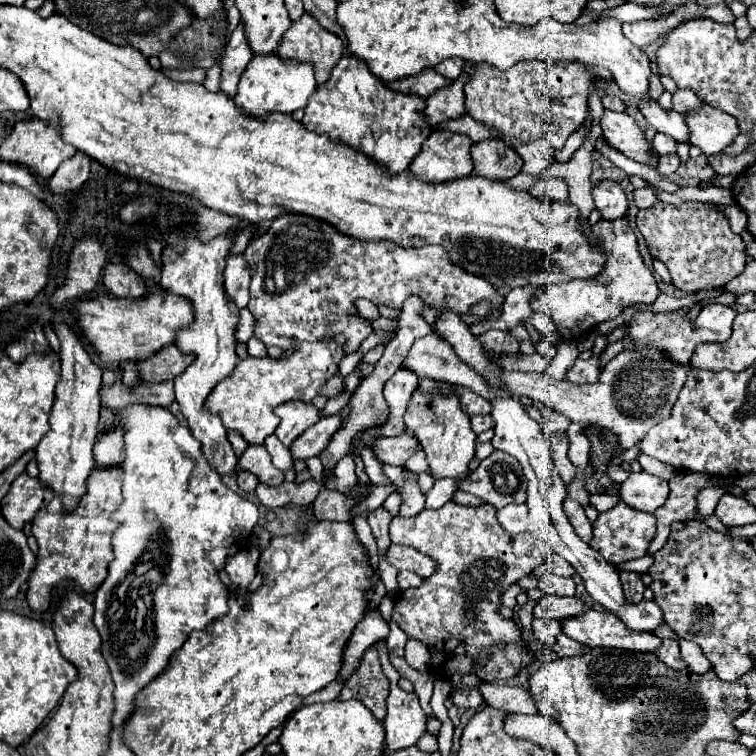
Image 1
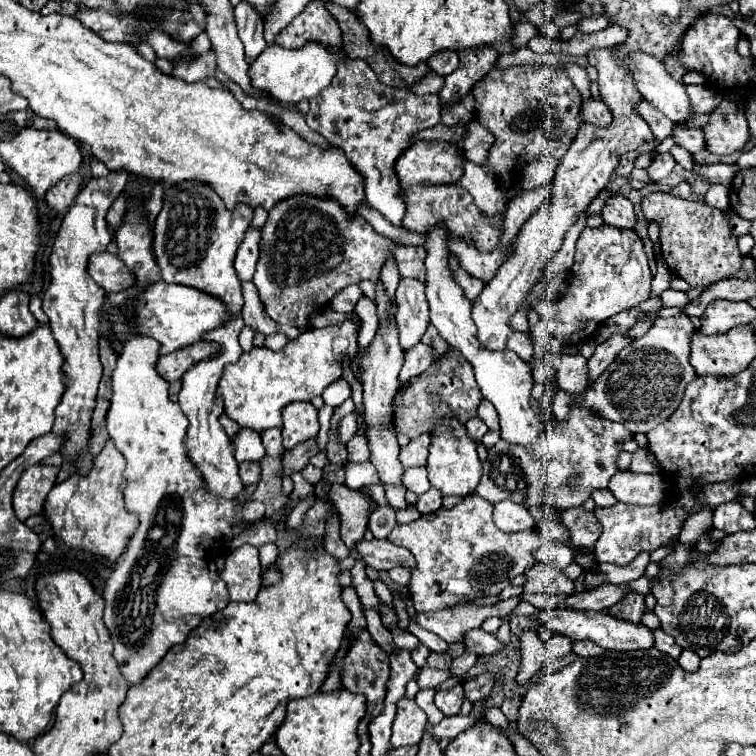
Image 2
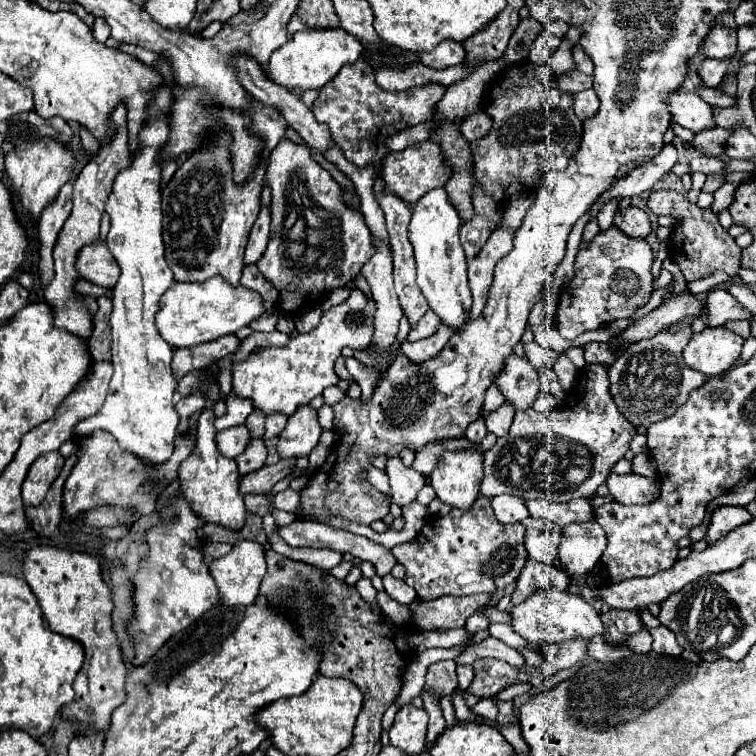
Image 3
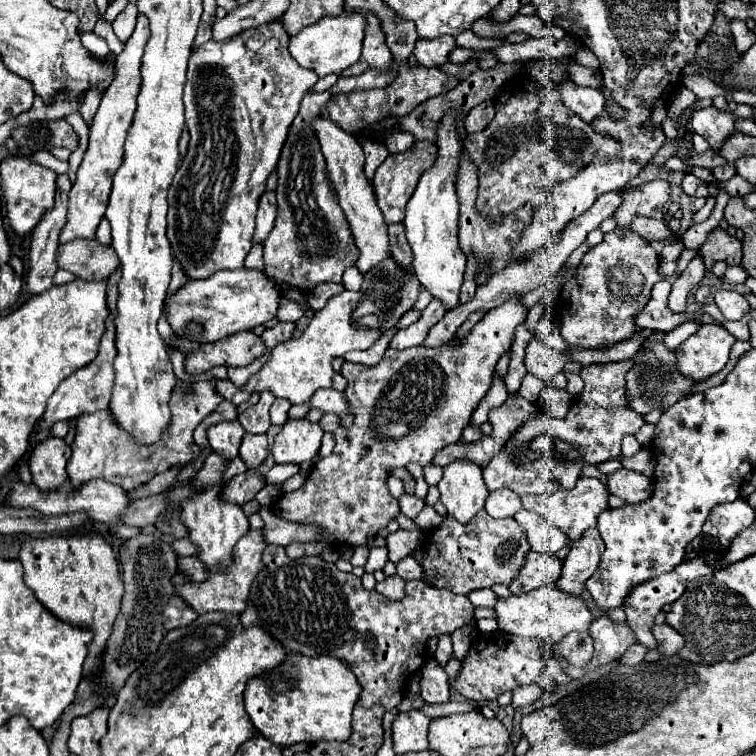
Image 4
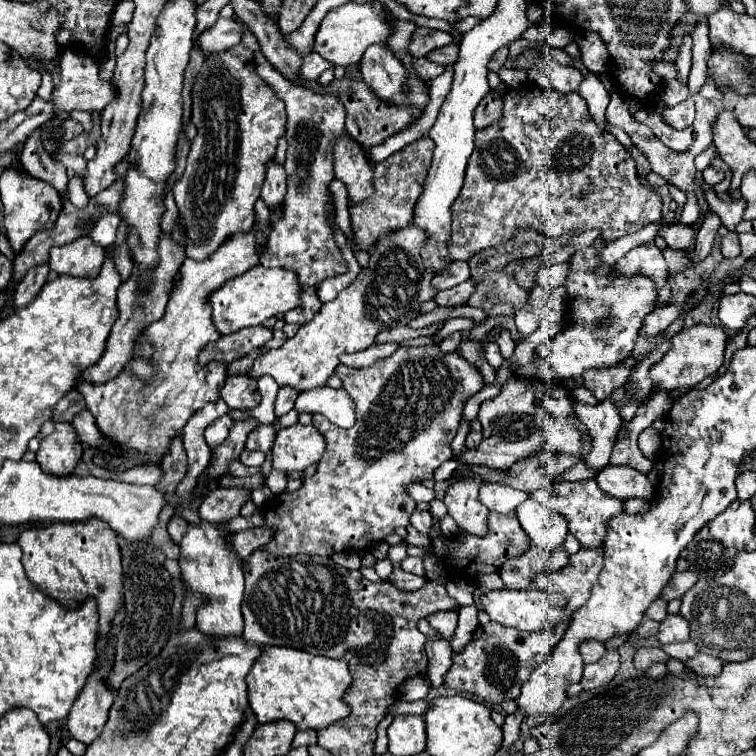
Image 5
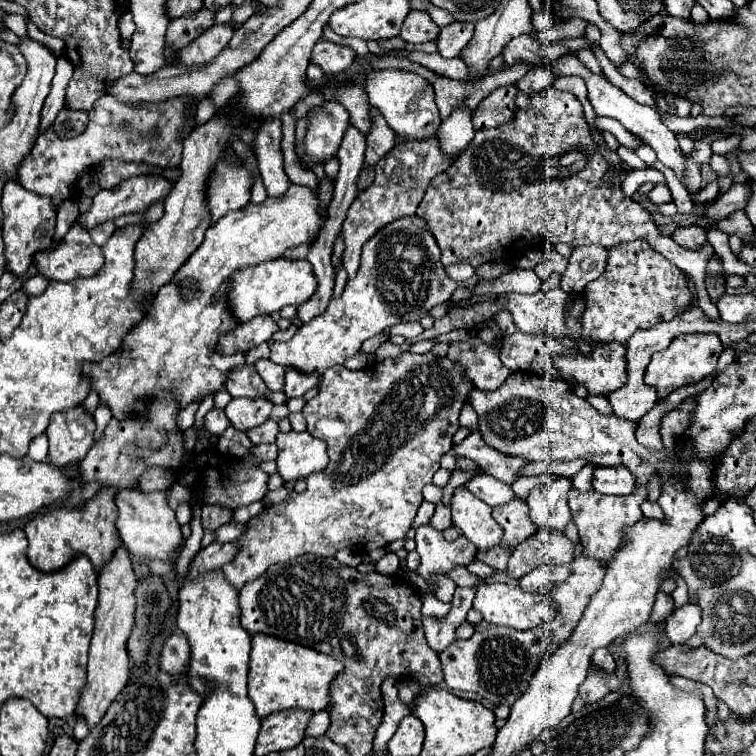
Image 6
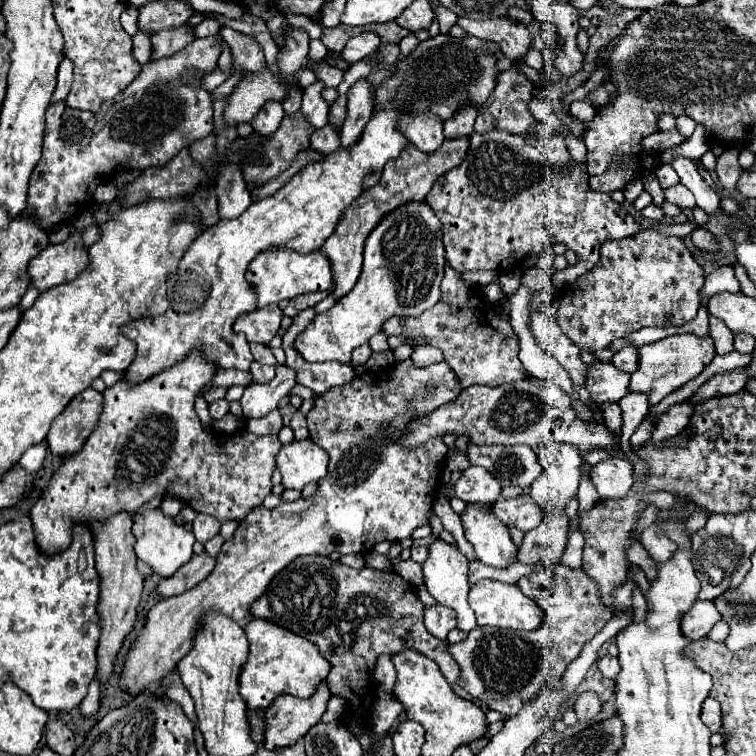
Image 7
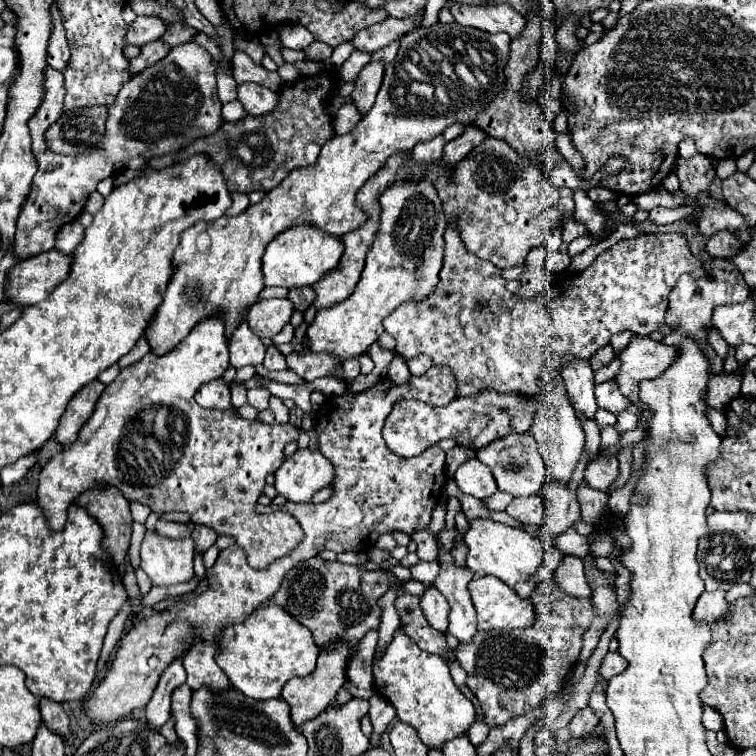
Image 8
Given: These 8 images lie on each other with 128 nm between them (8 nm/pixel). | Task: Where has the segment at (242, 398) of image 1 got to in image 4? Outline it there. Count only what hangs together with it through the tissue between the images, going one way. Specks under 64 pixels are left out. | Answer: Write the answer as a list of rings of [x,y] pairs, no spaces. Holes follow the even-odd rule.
[[[392,256],[384,258],[376,268],[364,274],[360,292],[344,290],[342,294],[332,296],[322,310],[318,310],[308,328],[292,340],[278,344],[268,362],[250,376],[244,384],[246,390],[262,392],[272,390],[274,396],[286,398],[292,404],[306,402],[318,388],[332,386],[332,360],[344,356],[350,350],[368,350],[384,330],[398,324],[398,320],[412,310],[420,294],[420,282],[412,270],[404,270],[394,262]]]

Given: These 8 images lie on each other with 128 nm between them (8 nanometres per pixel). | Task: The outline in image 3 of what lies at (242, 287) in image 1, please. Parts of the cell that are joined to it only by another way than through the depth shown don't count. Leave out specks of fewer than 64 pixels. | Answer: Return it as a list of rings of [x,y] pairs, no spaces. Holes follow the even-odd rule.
[[[262,206],[260,214],[258,214],[258,220],[256,220],[252,232],[250,232],[250,238],[248,238],[246,256],[244,256],[246,264],[258,262],[258,258],[264,254],[264,250],[268,246],[268,238],[270,238],[270,220],[272,220],[270,208]]]

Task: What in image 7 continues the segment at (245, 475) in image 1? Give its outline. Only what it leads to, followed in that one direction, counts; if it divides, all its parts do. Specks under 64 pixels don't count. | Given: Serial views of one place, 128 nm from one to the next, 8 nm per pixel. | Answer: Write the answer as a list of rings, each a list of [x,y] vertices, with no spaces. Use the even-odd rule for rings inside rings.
[[[272,410],[270,414],[262,416],[262,418],[252,418],[246,422],[246,428],[252,430],[258,436],[264,434],[278,434],[278,430],[282,428],[282,416],[278,410]]]

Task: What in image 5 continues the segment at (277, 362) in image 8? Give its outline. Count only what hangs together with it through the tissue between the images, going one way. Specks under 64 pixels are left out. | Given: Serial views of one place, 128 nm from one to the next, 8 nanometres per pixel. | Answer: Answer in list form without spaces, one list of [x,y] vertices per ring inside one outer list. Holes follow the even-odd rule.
[[[228,376],[222,386],[222,398],[230,408],[256,408],[260,394],[252,376]]]

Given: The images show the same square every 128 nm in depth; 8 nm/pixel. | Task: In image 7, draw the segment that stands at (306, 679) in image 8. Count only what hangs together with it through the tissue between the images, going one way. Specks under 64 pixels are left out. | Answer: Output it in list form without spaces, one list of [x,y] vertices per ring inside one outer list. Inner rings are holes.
[[[326,680],[316,686],[316,692],[310,698],[280,694],[266,710],[266,746],[292,746],[314,724],[320,722],[330,696],[332,694]]]

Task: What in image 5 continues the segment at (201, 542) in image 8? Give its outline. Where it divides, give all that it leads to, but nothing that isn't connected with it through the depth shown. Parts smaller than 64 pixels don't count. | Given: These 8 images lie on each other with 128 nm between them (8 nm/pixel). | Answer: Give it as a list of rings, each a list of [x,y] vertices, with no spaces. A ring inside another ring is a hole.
[[[218,488],[202,502],[198,514],[204,522],[228,522],[240,514],[242,504],[250,498],[250,490],[244,488]]]

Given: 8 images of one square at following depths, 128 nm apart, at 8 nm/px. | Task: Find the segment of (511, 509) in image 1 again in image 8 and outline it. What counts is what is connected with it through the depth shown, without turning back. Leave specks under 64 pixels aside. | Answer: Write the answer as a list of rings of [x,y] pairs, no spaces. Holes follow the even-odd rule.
[[[476,456],[468,458],[458,468],[454,478],[456,478],[458,488],[464,494],[470,494],[474,498],[488,498],[488,496],[492,496],[498,490],[490,468],[484,466],[484,462],[480,462]]]

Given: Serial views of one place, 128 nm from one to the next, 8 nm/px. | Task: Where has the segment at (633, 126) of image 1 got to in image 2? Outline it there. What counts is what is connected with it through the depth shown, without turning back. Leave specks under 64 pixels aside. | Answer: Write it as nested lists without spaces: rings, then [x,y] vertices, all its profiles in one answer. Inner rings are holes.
[[[588,98],[582,104],[580,118],[582,122],[590,122],[596,126],[608,126],[608,122],[612,120],[612,116],[608,114],[608,106],[604,106],[602,100],[594,100],[594,98]]]

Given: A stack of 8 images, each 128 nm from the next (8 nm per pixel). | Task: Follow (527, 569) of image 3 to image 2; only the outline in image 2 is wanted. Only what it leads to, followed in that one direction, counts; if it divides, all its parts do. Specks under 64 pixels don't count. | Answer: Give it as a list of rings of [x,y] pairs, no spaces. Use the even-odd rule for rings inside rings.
[[[536,562],[526,570],[526,584],[522,594],[572,594],[574,584],[560,570]],[[522,594],[510,600],[502,600],[496,606],[462,606],[454,610],[416,612],[414,620],[428,632],[438,634],[446,642],[458,642],[468,630],[480,628],[488,616],[508,616],[522,602]]]

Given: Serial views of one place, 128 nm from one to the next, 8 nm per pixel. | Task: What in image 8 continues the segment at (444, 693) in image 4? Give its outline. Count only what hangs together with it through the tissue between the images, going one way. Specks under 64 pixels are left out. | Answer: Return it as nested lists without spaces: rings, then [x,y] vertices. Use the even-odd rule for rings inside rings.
[[[434,584],[426,586],[426,590],[422,594],[422,600],[420,600],[420,606],[422,606],[424,616],[426,616],[426,620],[430,622],[432,628],[436,628],[440,632],[448,630],[450,606],[448,606],[446,598],[442,596],[442,592]]]

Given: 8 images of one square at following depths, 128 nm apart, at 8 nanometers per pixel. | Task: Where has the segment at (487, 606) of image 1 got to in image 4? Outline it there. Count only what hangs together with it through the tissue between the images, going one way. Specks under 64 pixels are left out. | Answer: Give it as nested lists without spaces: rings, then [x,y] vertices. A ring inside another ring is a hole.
[[[484,510],[472,518],[468,526],[460,524],[456,518],[448,516],[444,524],[436,530],[430,530],[422,542],[424,558],[420,564],[424,566],[424,582],[448,588],[456,594],[468,594],[470,590],[490,588],[492,584],[512,582],[518,574],[524,558],[530,550],[524,530],[514,522],[514,518],[496,520],[488,516]],[[470,534],[478,538],[478,542],[470,542]]]

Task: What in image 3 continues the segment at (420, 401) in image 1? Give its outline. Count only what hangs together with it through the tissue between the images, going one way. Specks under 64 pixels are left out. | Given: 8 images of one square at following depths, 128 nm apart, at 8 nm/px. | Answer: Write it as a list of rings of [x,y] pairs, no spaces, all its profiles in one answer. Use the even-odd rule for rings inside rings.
[[[476,450],[444,452],[430,474],[430,484],[444,504],[468,510],[480,496],[482,454]]]

